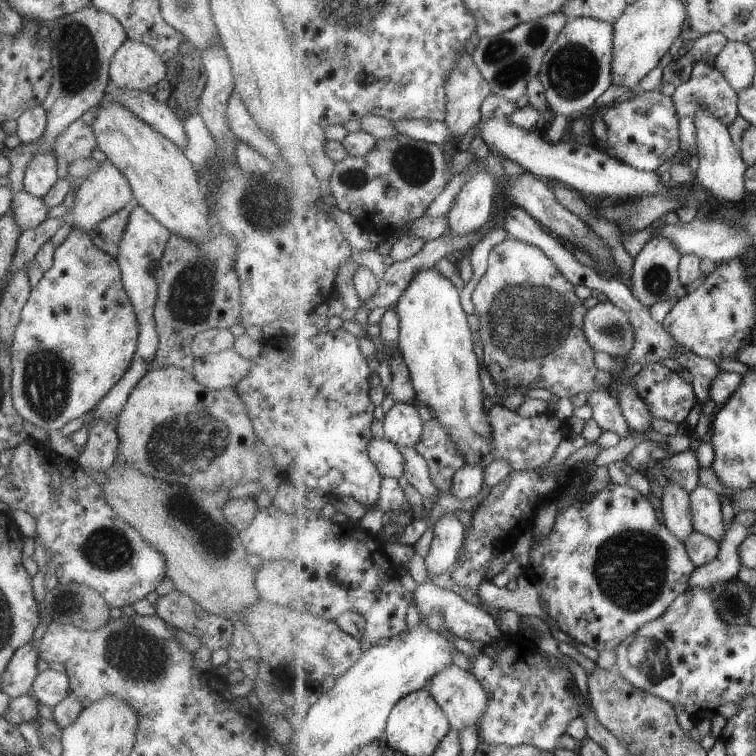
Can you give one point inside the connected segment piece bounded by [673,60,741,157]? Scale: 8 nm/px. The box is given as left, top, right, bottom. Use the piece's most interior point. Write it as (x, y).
(709, 85)

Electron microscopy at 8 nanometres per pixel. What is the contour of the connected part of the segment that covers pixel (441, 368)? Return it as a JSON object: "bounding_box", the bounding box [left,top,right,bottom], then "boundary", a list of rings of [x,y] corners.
{"bounding_box":[396,268,495,468],"boundary":[[[438,268],[421,269],[411,281],[402,299],[396,305],[400,314],[402,333],[398,343],[400,352],[411,369],[413,384],[418,397],[424,405],[435,412],[438,418],[453,435],[463,454],[467,457],[467,463],[481,463],[485,468],[495,461],[494,426],[491,424],[489,412],[484,410],[484,386],[482,386],[482,366],[476,354],[476,340],[474,330],[470,324],[470,316],[462,306],[462,294],[460,288]]]}

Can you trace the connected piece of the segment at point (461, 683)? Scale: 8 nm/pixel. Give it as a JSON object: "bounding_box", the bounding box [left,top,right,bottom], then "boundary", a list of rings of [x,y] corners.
{"bounding_box":[428,664,491,731],"boundary":[[[454,664],[440,672],[440,675],[436,675],[428,689],[448,714],[453,728],[461,731],[470,728],[470,726],[483,724],[491,704],[491,697],[483,682],[478,680],[471,671],[464,670],[458,664]]]}

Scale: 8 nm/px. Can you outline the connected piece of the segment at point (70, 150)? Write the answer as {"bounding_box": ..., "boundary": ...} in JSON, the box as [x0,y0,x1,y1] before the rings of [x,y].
{"bounding_box":[53,119,96,163],"boundary":[[[79,119],[72,122],[65,132],[56,138],[53,152],[55,156],[66,158],[68,163],[72,163],[75,159],[88,159],[96,147],[93,129]]]}

